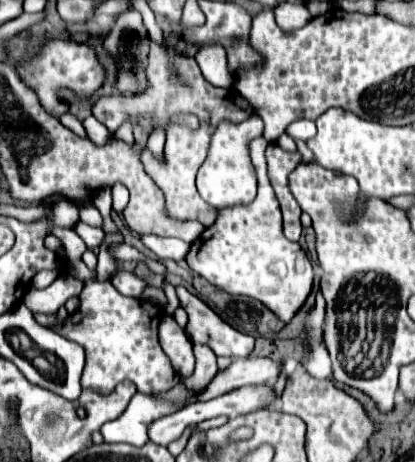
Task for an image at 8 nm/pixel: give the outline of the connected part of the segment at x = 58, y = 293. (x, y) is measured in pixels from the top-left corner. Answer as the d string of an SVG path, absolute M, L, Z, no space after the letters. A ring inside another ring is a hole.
M64 271L50 287L40 289L40 291L30 289L24 295L24 303L28 305L28 309L32 313L36 313L36 311L56 313L70 297L78 297L80 291L82 291L82 283Z

